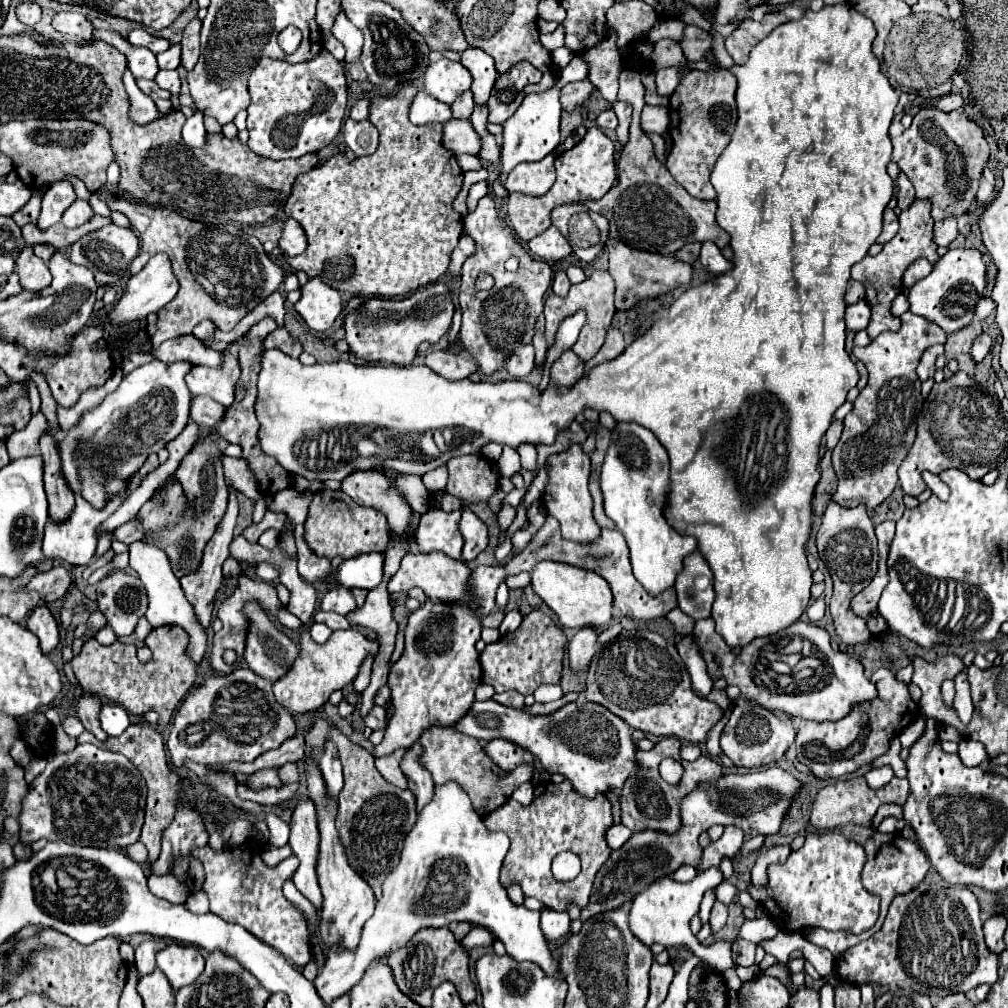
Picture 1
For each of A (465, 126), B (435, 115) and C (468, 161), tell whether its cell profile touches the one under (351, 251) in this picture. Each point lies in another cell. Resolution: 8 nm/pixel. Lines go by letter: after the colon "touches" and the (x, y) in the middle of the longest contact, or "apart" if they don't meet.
A: touches (444, 145)
B: touches (415, 123)
C: touches (458, 164)

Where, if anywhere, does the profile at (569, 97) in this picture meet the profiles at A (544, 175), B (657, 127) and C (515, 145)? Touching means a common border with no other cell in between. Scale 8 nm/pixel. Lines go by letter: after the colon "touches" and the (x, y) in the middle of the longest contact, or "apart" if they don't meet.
A: apart
B: apart
C: touches (559, 100)

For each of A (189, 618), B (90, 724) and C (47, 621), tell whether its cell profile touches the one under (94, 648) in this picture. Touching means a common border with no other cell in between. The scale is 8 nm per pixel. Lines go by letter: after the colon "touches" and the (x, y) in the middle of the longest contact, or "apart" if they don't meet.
A: touches (187, 640)
B: touches (95, 695)
C: apart

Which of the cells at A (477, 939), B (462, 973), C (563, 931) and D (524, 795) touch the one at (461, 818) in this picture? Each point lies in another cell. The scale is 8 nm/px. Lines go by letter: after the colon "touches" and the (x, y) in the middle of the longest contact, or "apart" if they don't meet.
A: touches (486, 929)
B: touches (414, 935)
C: touches (543, 932)
D: apart

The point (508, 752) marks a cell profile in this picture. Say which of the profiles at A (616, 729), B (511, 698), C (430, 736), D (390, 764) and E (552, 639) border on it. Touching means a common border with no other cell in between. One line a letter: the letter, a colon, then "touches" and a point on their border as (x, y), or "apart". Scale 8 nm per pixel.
A: touches (515, 745)
B: apart
C: touches (504, 769)
D: apart
E: apart

